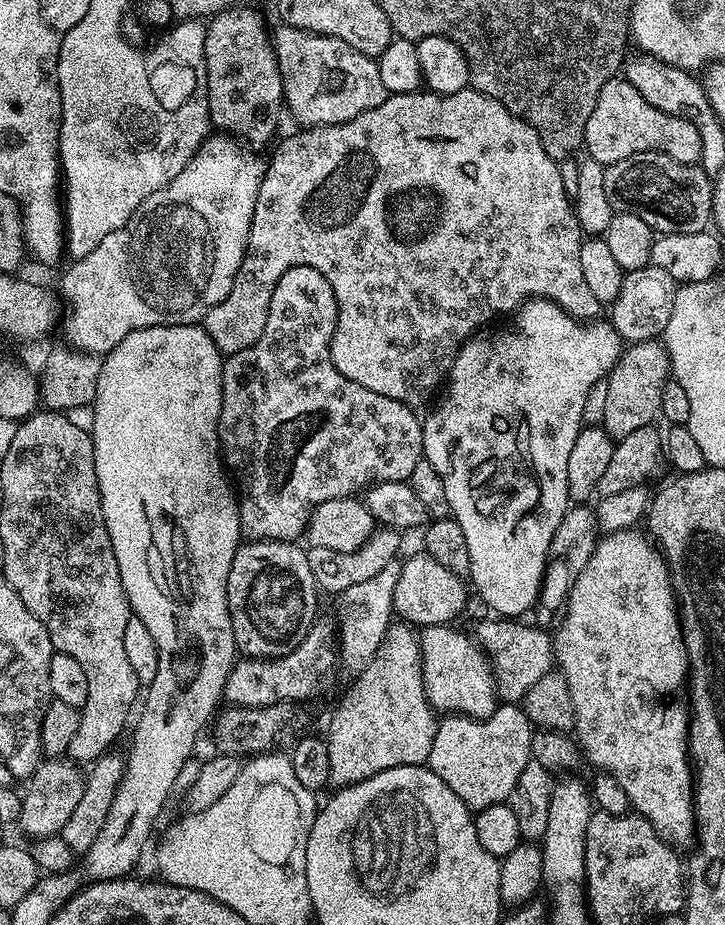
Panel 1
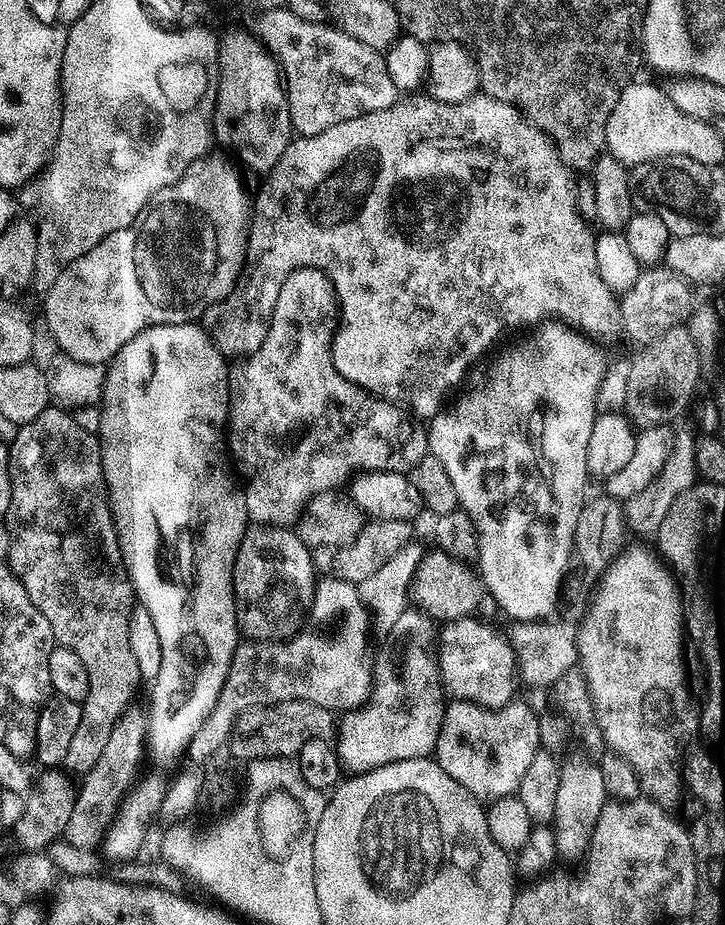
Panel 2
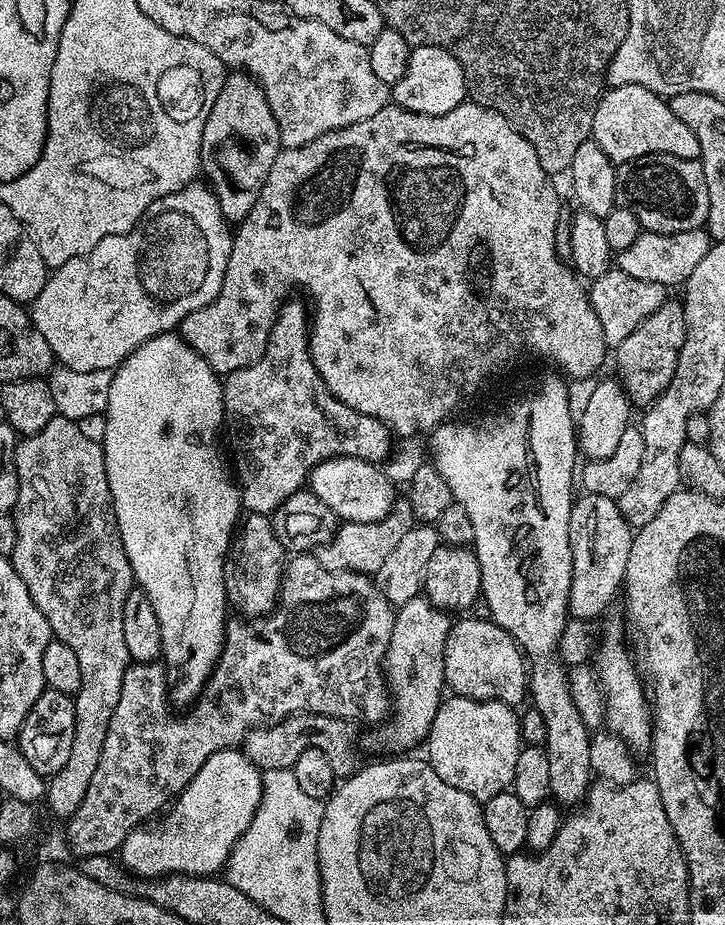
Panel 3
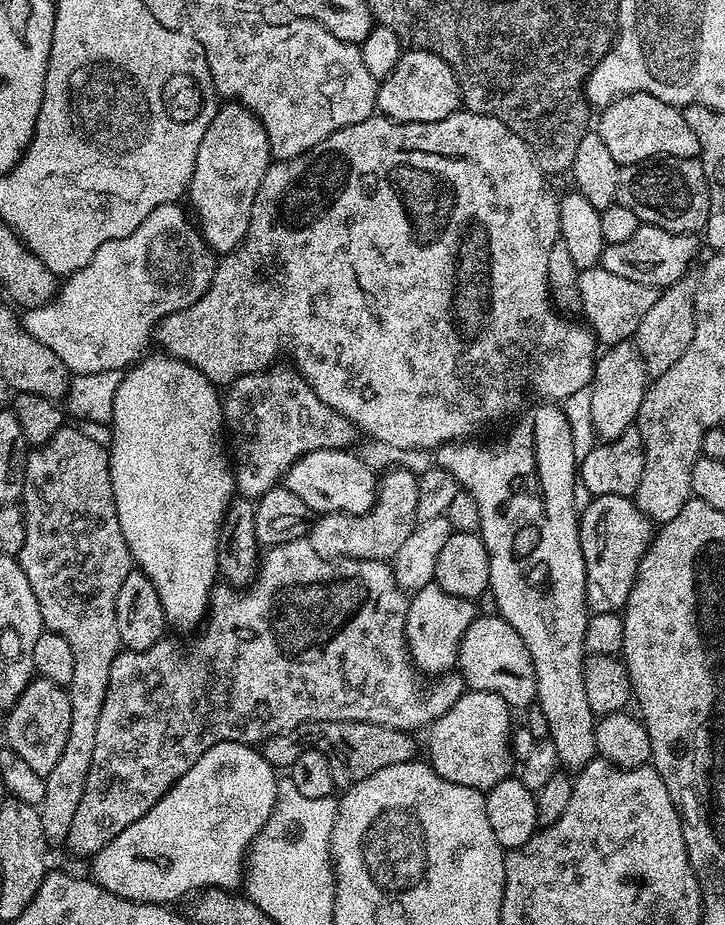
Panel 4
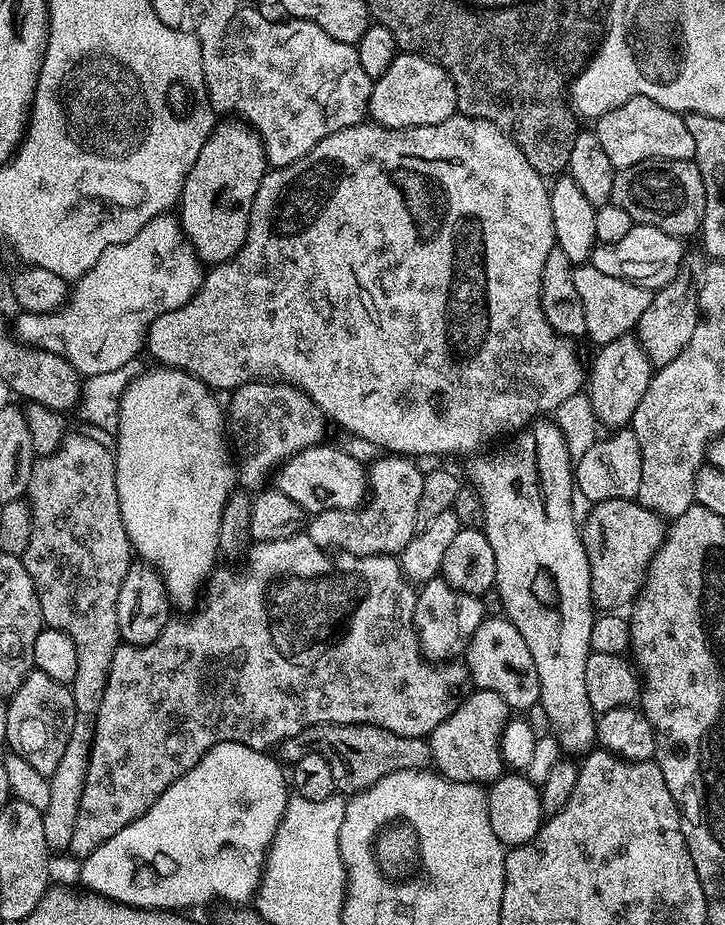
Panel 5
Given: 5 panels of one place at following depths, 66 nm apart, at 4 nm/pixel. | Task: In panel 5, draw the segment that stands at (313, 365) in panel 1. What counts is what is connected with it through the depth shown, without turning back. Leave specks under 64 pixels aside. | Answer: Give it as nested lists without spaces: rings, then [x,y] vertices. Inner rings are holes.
[[[249,382],[240,385],[231,393],[231,396],[232,402],[226,406],[226,428],[230,433],[231,447],[237,453],[239,453],[238,451],[244,452],[244,457],[241,460],[239,457],[238,460],[238,476],[245,485],[260,483],[263,485],[265,483],[265,481],[263,482],[264,474],[270,468],[275,469],[295,452],[301,452],[304,448],[312,448],[325,439],[326,417],[324,411],[300,388],[279,382]]]

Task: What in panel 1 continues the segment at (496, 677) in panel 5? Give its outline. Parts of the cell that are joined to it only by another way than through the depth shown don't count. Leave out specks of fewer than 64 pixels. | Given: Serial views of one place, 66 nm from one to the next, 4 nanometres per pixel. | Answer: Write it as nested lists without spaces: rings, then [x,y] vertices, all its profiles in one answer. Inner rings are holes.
[[[429,624],[419,633],[426,698],[437,713],[483,718],[498,707],[497,678],[485,649],[468,636],[447,624]]]

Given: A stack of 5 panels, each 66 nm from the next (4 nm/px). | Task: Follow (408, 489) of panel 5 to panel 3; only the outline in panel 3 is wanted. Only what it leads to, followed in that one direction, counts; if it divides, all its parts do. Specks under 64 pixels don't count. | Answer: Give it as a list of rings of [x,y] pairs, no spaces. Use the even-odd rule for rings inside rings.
[[[406,498],[397,499],[393,504],[390,514],[376,522],[344,522],[337,527],[336,533],[332,535],[325,544],[315,549],[316,561],[326,570],[331,572],[362,572],[375,574],[382,562],[390,558],[394,546],[398,541],[414,527],[412,507]]]

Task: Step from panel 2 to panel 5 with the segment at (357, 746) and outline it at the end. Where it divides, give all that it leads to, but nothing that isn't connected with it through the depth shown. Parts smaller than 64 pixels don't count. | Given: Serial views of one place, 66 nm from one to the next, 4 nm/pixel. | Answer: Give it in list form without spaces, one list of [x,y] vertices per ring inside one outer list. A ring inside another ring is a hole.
[[[443,578],[423,581],[416,593],[416,627],[420,634],[420,647],[433,661],[448,662],[459,657],[456,655],[467,649],[485,618],[486,605],[481,597],[466,594]]]

